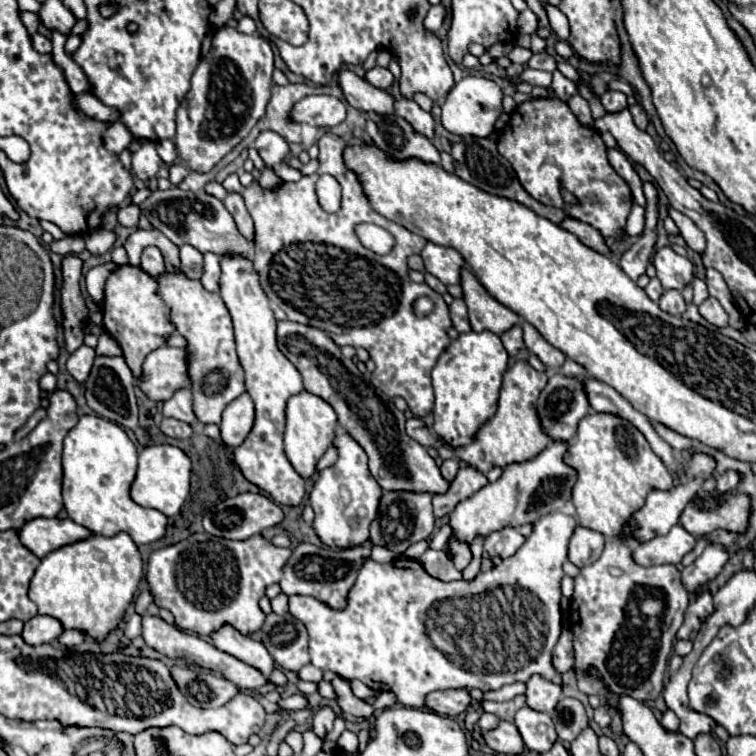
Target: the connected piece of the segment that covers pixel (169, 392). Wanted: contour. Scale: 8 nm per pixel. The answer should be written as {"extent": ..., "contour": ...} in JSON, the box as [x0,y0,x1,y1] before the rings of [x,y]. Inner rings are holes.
{"extent":[138,346,190,402],"contour":[[[162,346],[146,358],[138,386],[152,400],[158,402],[158,400],[170,400],[170,396],[174,396],[176,390],[186,388],[188,384],[190,376],[188,376],[186,348]]]}

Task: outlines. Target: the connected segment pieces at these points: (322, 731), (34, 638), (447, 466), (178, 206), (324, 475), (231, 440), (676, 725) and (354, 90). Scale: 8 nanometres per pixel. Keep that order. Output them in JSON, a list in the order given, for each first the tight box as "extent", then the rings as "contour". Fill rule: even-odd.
[{"extent":[312,706,336,740],"contour":[[[328,706],[320,708],[320,710],[314,714],[314,726],[312,726],[312,730],[314,730],[314,734],[316,734],[320,740],[324,740],[326,734],[332,730],[334,718],[336,718],[336,714],[334,714]]]},{"extent":[22,616,62,646],"contour":[[[34,616],[24,624],[22,630],[22,640],[30,646],[38,646],[44,642],[52,642],[60,636],[62,632],[62,624],[58,624],[58,620],[54,620],[52,616]]]},{"extent":[440,458,460,480],"contour":[[[450,458],[450,460],[444,460],[442,462],[442,466],[440,466],[440,472],[442,472],[442,476],[446,478],[446,480],[452,480],[454,476],[456,476],[456,472],[460,470],[460,466],[458,466],[458,458]]]},{"extent":[140,188,252,258],"contour":[[[170,188],[166,192],[154,190],[152,196],[140,204],[140,208],[142,214],[150,220],[150,224],[164,232],[164,236],[168,236],[178,246],[190,244],[202,254],[214,252],[216,256],[242,256],[242,258],[250,256],[252,242],[238,232],[234,218],[226,210],[226,206],[206,192],[196,194],[184,192],[180,188]]]},{"extent":[310,434,382,548],"contour":[[[338,434],[334,438],[334,444],[338,444],[338,462],[334,464],[334,468],[320,472],[310,494],[310,506],[316,514],[314,530],[330,548],[352,548],[368,540],[368,526],[378,512],[382,488],[378,488],[378,482],[370,476],[366,452],[362,452],[362,448],[354,444],[350,436]]]},{"extent":[220,392,254,448],"contour":[[[244,392],[238,398],[234,398],[222,412],[222,422],[220,422],[222,440],[228,446],[236,448],[248,436],[252,424],[254,424],[254,402],[250,394]]]},{"extent":[660,710,680,732],"contour":[[[670,710],[664,712],[660,724],[662,724],[662,728],[666,728],[668,732],[678,732],[678,730],[680,730],[680,720],[678,720],[678,716],[674,716],[674,712],[670,712]]]},{"extent":[340,70,394,114],"contour":[[[344,70],[340,72],[340,88],[350,106],[362,112],[376,112],[376,114],[394,114],[394,96],[388,90],[374,88],[366,84],[366,80],[358,78],[354,72]]]}]

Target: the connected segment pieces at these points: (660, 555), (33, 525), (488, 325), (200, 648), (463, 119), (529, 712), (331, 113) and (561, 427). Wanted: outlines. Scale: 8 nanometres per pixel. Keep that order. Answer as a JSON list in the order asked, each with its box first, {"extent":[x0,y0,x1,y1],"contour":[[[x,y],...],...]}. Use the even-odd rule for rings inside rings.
[{"extent":[632,526,696,568],"contour":[[[674,526],[664,536],[640,542],[632,550],[632,558],[644,568],[650,568],[654,564],[678,564],[682,556],[694,548],[694,544],[696,538],[692,534],[688,534],[682,526]]]},{"extent":[18,518,94,558],"contour":[[[36,518],[30,520],[28,524],[18,530],[20,542],[34,552],[38,558],[44,558],[48,552],[58,550],[62,546],[88,540],[94,534],[86,530],[84,526],[72,522],[72,520],[62,520],[62,518]]]},{"extent":[462,268,522,334],"contour":[[[468,268],[462,270],[462,290],[474,332],[490,330],[494,334],[502,334],[522,322],[518,314],[514,314],[510,308],[490,296]]]},{"extent":[142,614,266,690],"contour":[[[144,614],[142,626],[144,626],[142,636],[144,636],[146,644],[148,644],[150,648],[154,648],[156,652],[168,656],[168,658],[180,658],[180,660],[184,660],[184,662],[188,662],[188,664],[192,664],[192,666],[200,666],[200,668],[214,670],[214,672],[222,674],[224,678],[228,678],[230,682],[234,682],[234,684],[236,684],[238,688],[242,688],[242,690],[258,690],[260,686],[266,684],[266,678],[264,678],[256,668],[252,668],[252,666],[244,664],[242,660],[238,660],[238,658],[234,658],[234,656],[230,656],[230,654],[218,650],[216,646],[212,646],[210,642],[206,642],[204,638],[200,638],[200,636],[196,636],[196,634],[188,634],[188,632],[184,632],[184,630],[172,626],[172,624],[166,624],[160,616]]]},{"extent":[442,76,502,138],"contour":[[[466,76],[446,96],[442,106],[442,126],[456,134],[456,136],[474,136],[474,138],[488,138],[494,130],[494,122],[502,114],[502,90],[494,80],[484,76]]]},{"extent":[516,706,556,752],"contour":[[[528,706],[516,712],[516,728],[522,734],[522,740],[528,750],[534,752],[548,752],[556,742],[554,722],[548,714],[536,712]]]},{"extent":[288,96,346,126],"contour":[[[306,96],[288,114],[290,122],[312,126],[336,126],[346,118],[346,106],[336,96]]]},{"extent":[538,374,590,440],"contour":[[[552,374],[538,398],[538,416],[552,440],[572,440],[578,422],[590,414],[582,378]]]}]

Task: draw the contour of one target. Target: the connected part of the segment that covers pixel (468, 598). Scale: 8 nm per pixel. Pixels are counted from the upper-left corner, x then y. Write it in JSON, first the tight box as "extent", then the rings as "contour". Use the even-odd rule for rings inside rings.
{"extent":[290,512,576,708],"contour":[[[562,512],[546,514],[542,520],[538,520],[538,522],[534,524],[530,538],[522,544],[522,548],[520,548],[512,558],[502,560],[498,566],[494,566],[494,568],[488,570],[488,572],[480,572],[480,574],[476,576],[474,582],[464,582],[464,580],[458,580],[458,582],[440,582],[440,580],[428,576],[428,572],[422,568],[422,564],[420,564],[418,560],[404,560],[404,558],[398,558],[398,560],[388,562],[388,564],[378,564],[378,562],[374,562],[374,560],[366,560],[366,564],[362,566],[362,572],[358,572],[358,580],[356,580],[356,584],[354,584],[350,596],[348,596],[348,606],[346,606],[342,612],[334,612],[332,608],[326,608],[326,604],[316,602],[316,600],[312,600],[310,596],[290,596],[290,614],[294,614],[294,616],[306,626],[306,630],[308,630],[308,634],[310,634],[310,660],[312,660],[314,666],[318,666],[320,670],[330,670],[330,672],[338,674],[340,678],[344,678],[344,680],[348,680],[348,682],[354,680],[354,678],[358,678],[358,680],[362,680],[362,682],[364,682],[366,686],[370,686],[370,688],[372,688],[372,682],[376,682],[380,690],[392,690],[392,692],[398,696],[398,702],[400,702],[402,706],[408,706],[408,708],[424,708],[424,698],[426,698],[426,694],[430,694],[430,692],[434,692],[434,690],[478,688],[478,690],[486,692],[486,690],[498,690],[498,688],[502,688],[504,684],[526,682],[526,680],[528,680],[530,676],[534,676],[534,674],[540,674],[542,678],[546,678],[546,680],[550,680],[550,682],[562,686],[562,674],[556,672],[556,668],[554,668],[554,664],[552,664],[552,652],[554,652],[554,646],[556,646],[556,642],[558,642],[558,638],[560,638],[560,620],[562,620],[562,616],[560,616],[560,598],[562,598],[562,594],[560,594],[560,580],[562,580],[562,576],[564,576],[562,564],[566,562],[566,548],[568,548],[568,540],[570,540],[574,528],[576,528],[576,520],[574,520],[572,516],[566,516],[566,514],[562,514]],[[508,586],[516,586],[520,592],[522,592],[522,590],[528,590],[528,592],[532,594],[532,598],[520,598],[520,596],[518,596],[518,598],[510,598],[510,596],[504,594],[504,590],[502,590],[502,588],[508,588]],[[444,600],[450,602],[450,604],[454,604],[454,610],[464,610],[464,612],[466,612],[466,614],[464,614],[464,616],[466,616],[466,626],[470,626],[470,628],[482,628],[482,646],[478,644],[476,650],[470,650],[468,646],[464,646],[466,650],[456,650],[456,652],[452,654],[450,660],[446,658],[446,654],[444,654],[442,650],[438,650],[438,648],[432,644],[430,636],[426,634],[426,624],[424,624],[424,622],[426,622],[428,610],[430,610],[434,604],[444,602]]]}

